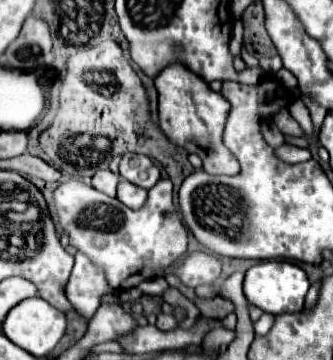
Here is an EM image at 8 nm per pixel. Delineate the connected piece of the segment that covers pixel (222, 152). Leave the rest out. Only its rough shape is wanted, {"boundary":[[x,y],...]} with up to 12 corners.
{"boundary":[[180,62],[154,82],[160,128],[208,174],[238,174],[228,100]]}

